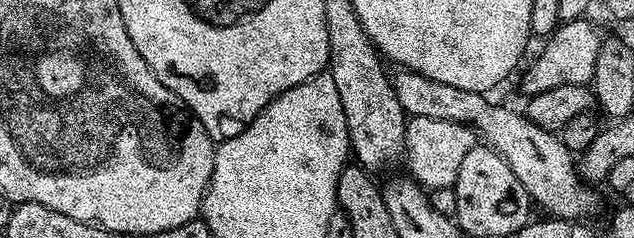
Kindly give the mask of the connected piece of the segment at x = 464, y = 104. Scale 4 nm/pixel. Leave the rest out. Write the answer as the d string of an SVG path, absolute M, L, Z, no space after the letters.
M398 70L392 74L394 92L401 102L403 111L408 116L432 117L437 120L453 121L454 123L466 123L472 125L480 138L490 147L492 151L498 152L516 174L521 185L525 186L525 191L529 193L532 202L541 205L548 216L559 219L570 219L581 221L587 218L597 207L597 195L594 188L591 188L578 172L578 166L574 154L568 150L554 132L541 129L540 126L533 125L522 112L515 113L513 110L497 105L488 99L482 92L463 90L454 88L453 85L444 85L433 81L431 78L422 77L412 71Z

